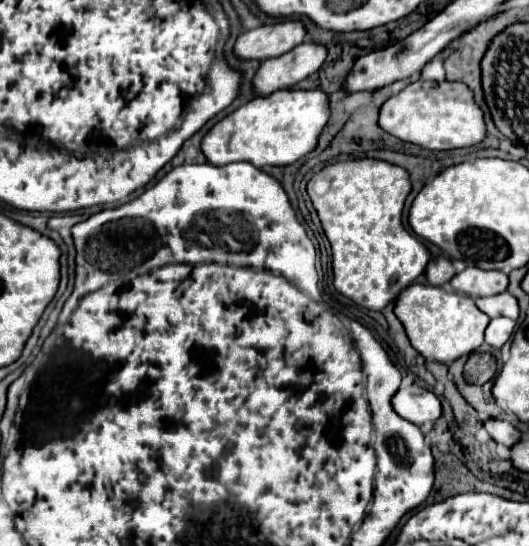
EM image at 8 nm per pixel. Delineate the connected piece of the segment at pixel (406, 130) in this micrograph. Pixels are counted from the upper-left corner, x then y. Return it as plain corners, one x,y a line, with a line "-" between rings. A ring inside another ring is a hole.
424,81
410,83
400,93
392,95
380,109
378,125
390,135
434,151
472,147
486,139
484,111
476,105
474,93
466,83
458,81

